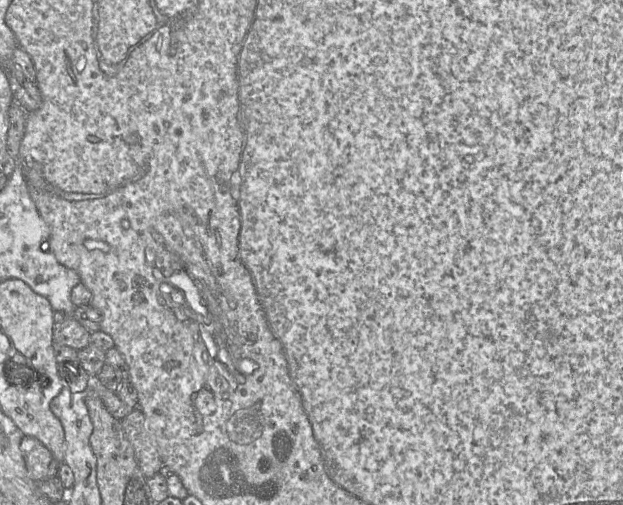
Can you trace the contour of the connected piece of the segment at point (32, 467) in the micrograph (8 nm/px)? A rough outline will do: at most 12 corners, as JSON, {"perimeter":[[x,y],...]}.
{"perimeter":[[39,440],[20,449],[33,481],[57,476],[60,463]]}

